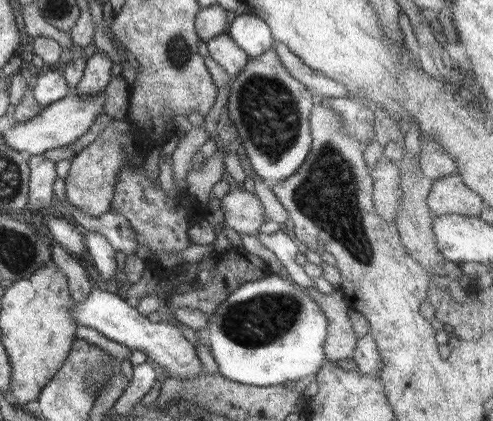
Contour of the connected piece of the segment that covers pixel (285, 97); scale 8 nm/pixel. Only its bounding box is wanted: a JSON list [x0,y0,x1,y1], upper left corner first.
[228,51,315,184]

